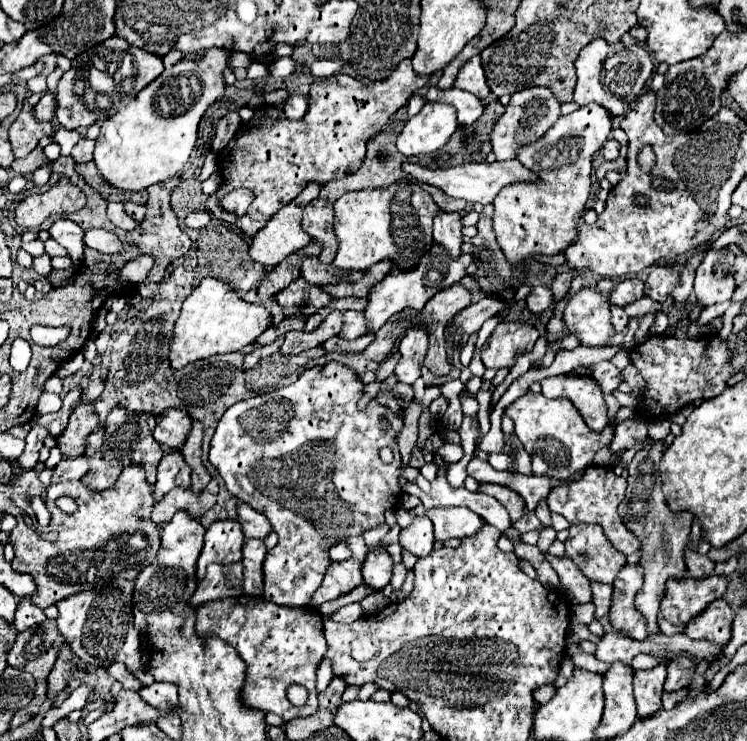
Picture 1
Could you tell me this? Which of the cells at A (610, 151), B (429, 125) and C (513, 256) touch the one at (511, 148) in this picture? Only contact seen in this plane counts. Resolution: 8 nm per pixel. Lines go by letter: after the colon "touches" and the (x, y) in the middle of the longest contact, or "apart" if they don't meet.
A: apart
B: apart
C: touches (538, 138)

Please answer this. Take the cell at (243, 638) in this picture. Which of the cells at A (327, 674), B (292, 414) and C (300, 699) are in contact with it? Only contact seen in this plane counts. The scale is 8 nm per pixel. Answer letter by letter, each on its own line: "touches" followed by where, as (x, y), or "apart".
A: touches (316, 675)
B: touches (282, 605)
C: touches (290, 700)

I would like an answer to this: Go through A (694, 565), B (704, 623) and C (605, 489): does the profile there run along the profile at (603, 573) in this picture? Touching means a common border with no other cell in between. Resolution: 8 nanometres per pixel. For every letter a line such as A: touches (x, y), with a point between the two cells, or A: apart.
A: apart
B: apart
C: touches (605, 535)

